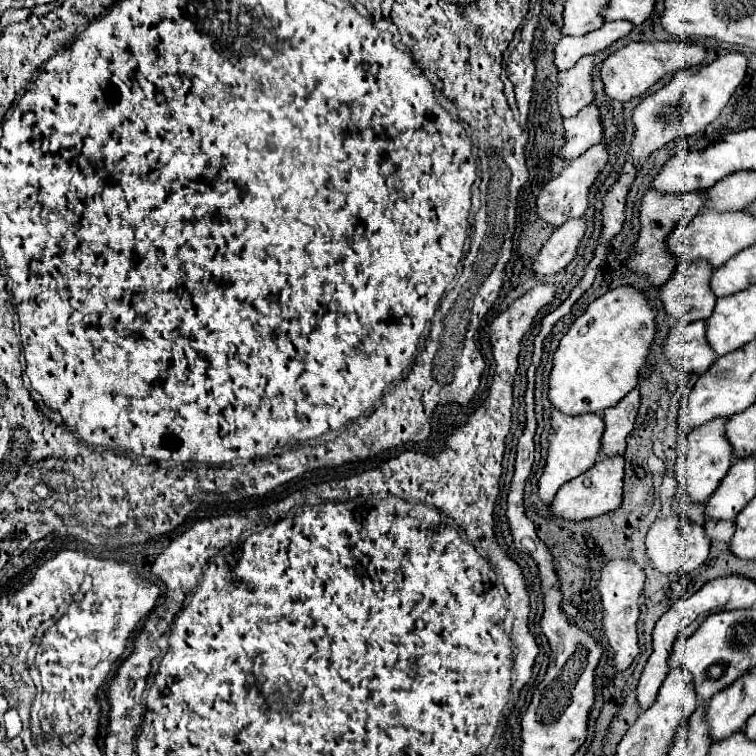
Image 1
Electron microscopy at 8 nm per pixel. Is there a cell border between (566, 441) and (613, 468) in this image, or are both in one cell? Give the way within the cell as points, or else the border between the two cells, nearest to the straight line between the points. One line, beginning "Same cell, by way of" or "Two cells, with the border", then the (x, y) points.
Two cells, with the border (550, 505), (555, 499), (557, 492), (567, 482), (570, 482), (573, 478), (578, 478), (587, 470), (590, 470), (601, 458)

